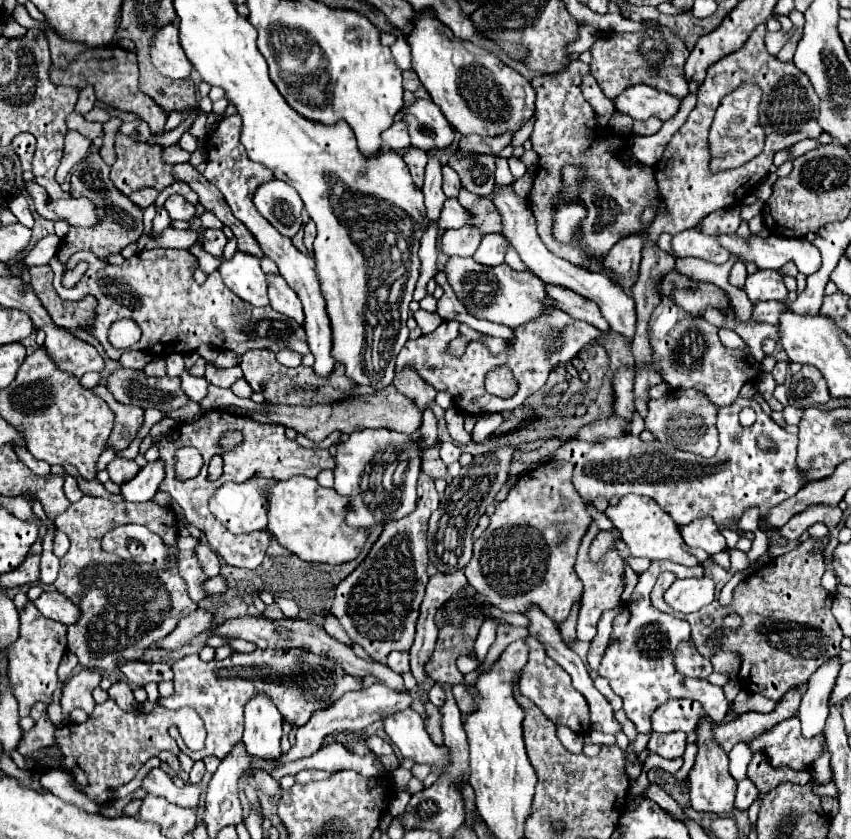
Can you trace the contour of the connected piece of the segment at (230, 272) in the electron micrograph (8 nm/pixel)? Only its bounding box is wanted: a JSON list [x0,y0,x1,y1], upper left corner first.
[220,252,268,306]

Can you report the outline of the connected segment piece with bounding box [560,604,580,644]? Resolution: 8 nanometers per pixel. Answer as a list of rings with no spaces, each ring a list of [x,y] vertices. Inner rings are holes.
[[[576,604],[576,606],[572,608],[572,614],[568,616],[568,620],[560,624],[560,632],[562,632],[562,638],[564,638],[566,644],[578,640],[578,638],[576,638],[576,618],[578,618],[578,610],[580,610],[580,604]]]

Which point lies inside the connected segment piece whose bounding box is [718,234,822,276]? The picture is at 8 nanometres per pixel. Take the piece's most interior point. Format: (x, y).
(771, 254)

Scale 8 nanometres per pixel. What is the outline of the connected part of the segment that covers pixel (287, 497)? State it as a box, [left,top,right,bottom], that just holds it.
[266,476,368,564]

